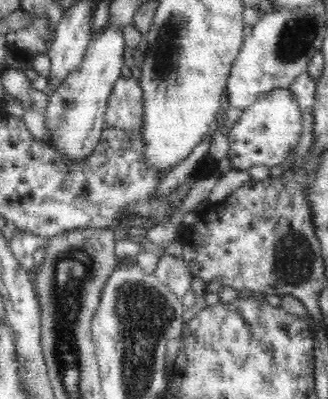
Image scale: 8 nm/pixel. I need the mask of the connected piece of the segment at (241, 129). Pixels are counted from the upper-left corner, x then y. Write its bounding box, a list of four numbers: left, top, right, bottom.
[225,88,302,170]

